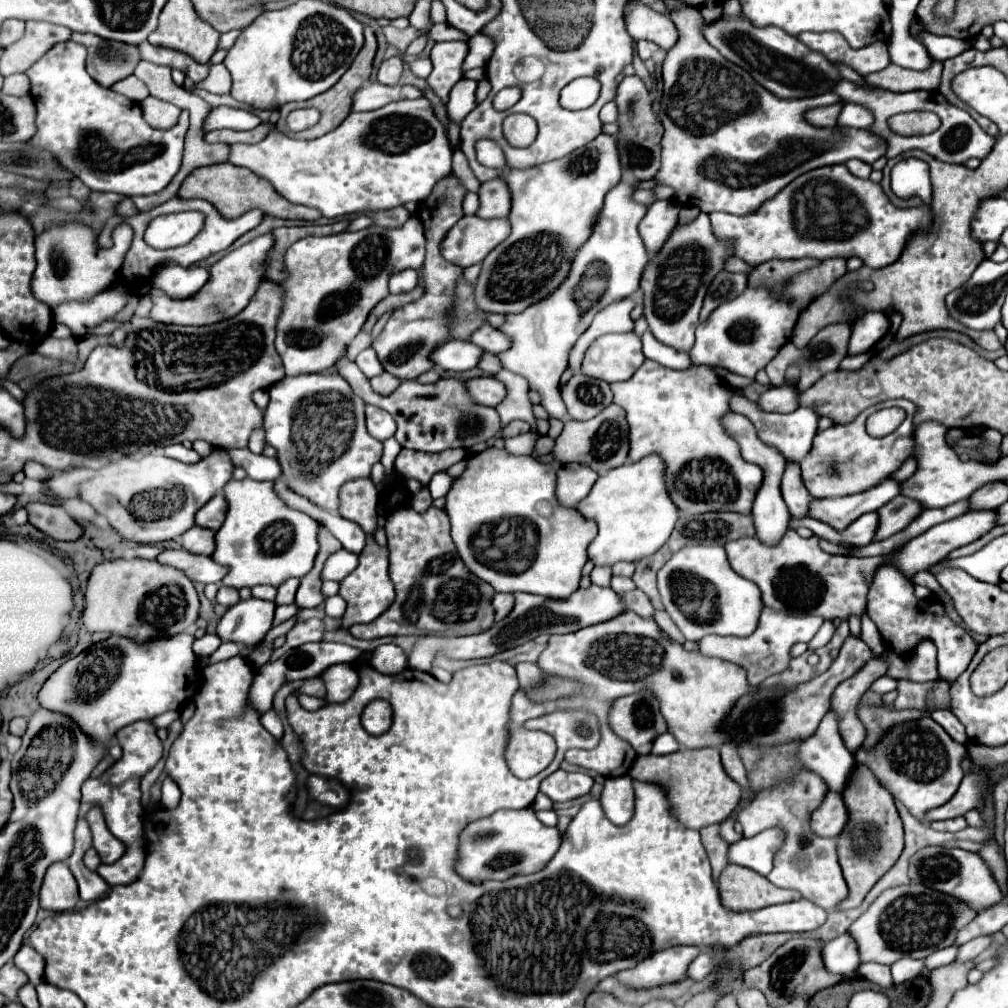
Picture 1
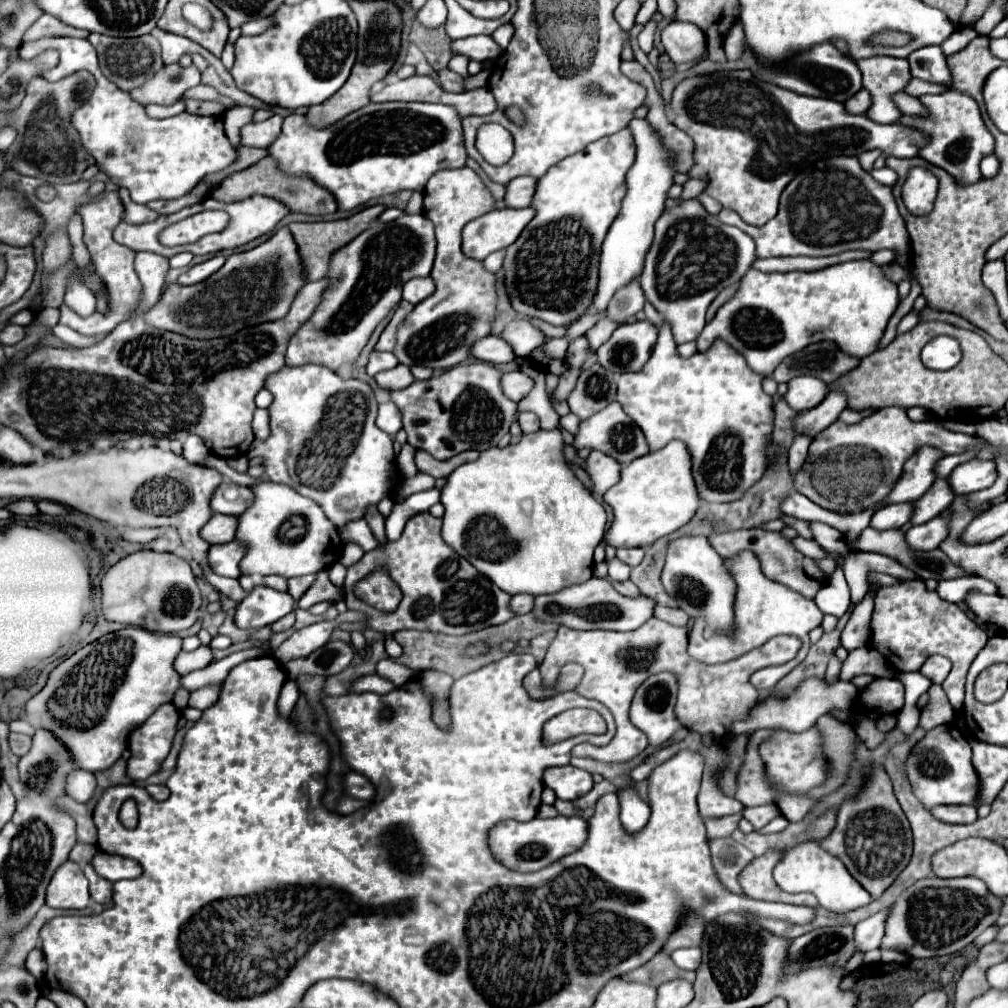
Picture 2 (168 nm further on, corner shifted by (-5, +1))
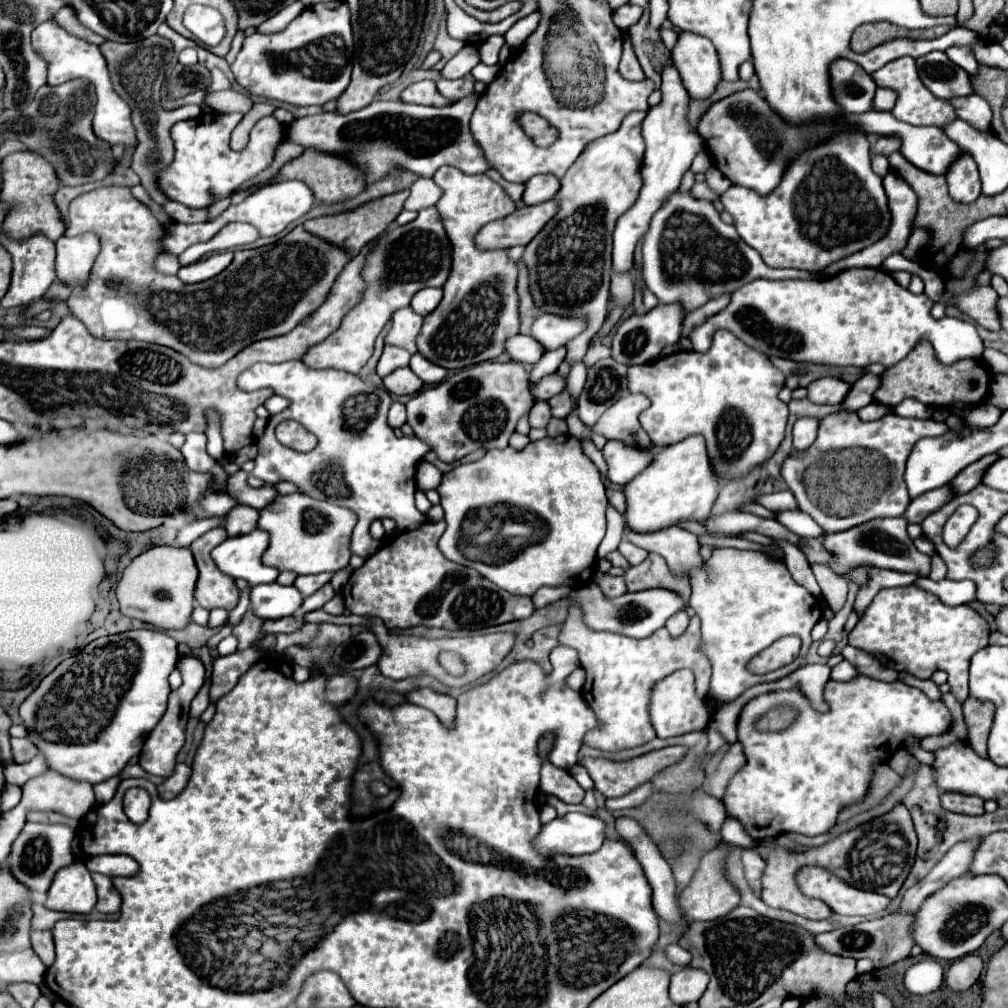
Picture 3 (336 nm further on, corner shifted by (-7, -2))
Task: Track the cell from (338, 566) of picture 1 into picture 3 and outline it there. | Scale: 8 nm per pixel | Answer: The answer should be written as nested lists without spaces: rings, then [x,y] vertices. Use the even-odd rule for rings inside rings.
[[[301,361],[277,365],[255,363],[237,377],[237,387],[241,391],[271,387],[277,395],[291,399],[289,409],[269,417],[265,433],[257,441],[259,453],[251,475],[265,483],[291,481],[313,499],[331,501],[355,511],[359,517],[351,539],[351,551],[355,555],[367,559],[381,547],[381,541],[375,541],[369,535],[369,525],[375,519],[389,517],[397,523],[399,531],[417,529],[425,523],[425,515],[417,511],[413,497],[417,491],[417,465],[429,453],[429,445],[423,439],[419,441],[417,435],[397,437],[393,433],[387,423],[387,411],[393,403],[387,389],[379,389],[347,371],[309,369]],[[287,419],[301,423],[319,437],[319,443],[311,453],[295,453],[277,441],[275,427]]]

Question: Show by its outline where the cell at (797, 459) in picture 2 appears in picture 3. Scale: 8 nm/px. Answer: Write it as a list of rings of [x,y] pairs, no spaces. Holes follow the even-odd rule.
[[[799,419],[793,425],[793,449],[807,449],[817,439],[819,419]]]

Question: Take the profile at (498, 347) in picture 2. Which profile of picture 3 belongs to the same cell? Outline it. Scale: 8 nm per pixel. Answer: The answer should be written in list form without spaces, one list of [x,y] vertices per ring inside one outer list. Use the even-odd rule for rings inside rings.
[[[515,335],[515,337],[507,339],[507,353],[513,361],[533,365],[543,357],[545,347],[529,335]]]

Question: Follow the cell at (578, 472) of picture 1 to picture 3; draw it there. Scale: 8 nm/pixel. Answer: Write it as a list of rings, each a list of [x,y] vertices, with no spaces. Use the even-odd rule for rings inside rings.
[[[609,439],[603,447],[603,457],[609,465],[609,481],[627,485],[633,477],[637,477],[653,463],[655,453],[653,449],[639,449],[623,441]]]

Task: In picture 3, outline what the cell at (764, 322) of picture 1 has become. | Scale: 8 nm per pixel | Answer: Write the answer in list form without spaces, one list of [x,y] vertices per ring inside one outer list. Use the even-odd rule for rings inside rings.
[[[847,269],[827,281],[755,279],[737,289],[723,311],[697,325],[689,339],[693,351],[705,353],[713,333],[727,329],[767,357],[833,367],[867,367],[871,363],[893,367],[919,341],[929,341],[945,365],[967,357],[981,359],[983,341],[975,325],[953,317],[933,319],[931,307],[933,301],[925,293],[913,295],[881,269]]]

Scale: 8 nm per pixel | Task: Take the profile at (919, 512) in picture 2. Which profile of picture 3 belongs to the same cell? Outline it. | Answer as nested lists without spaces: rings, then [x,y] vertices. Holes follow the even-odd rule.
[[[993,453],[993,455],[987,455],[987,457],[979,459],[979,461],[975,461],[973,465],[965,467],[965,469],[951,481],[951,487],[955,489],[955,495],[967,493],[967,491],[971,491],[973,487],[977,487],[977,485],[981,483],[981,479],[983,479],[985,471],[987,471],[997,459],[999,459],[999,455]]]

